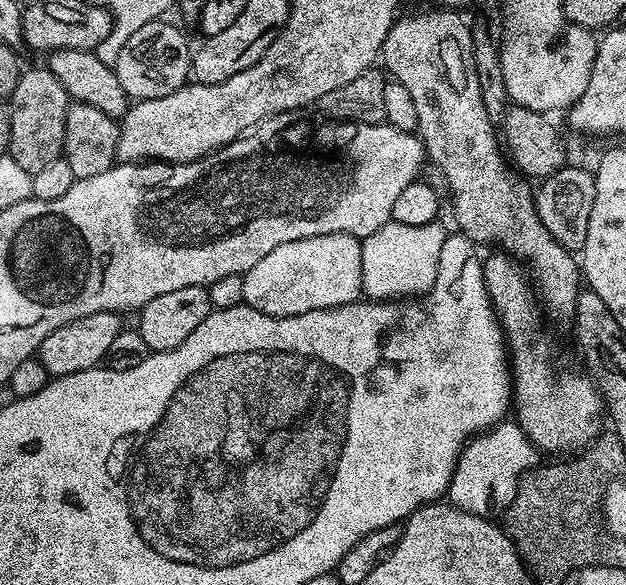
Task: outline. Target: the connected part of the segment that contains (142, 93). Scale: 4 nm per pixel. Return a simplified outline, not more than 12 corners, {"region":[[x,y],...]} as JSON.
{"region":[[166,18],[125,41],[114,70],[128,100],[192,78],[192,44]]}

